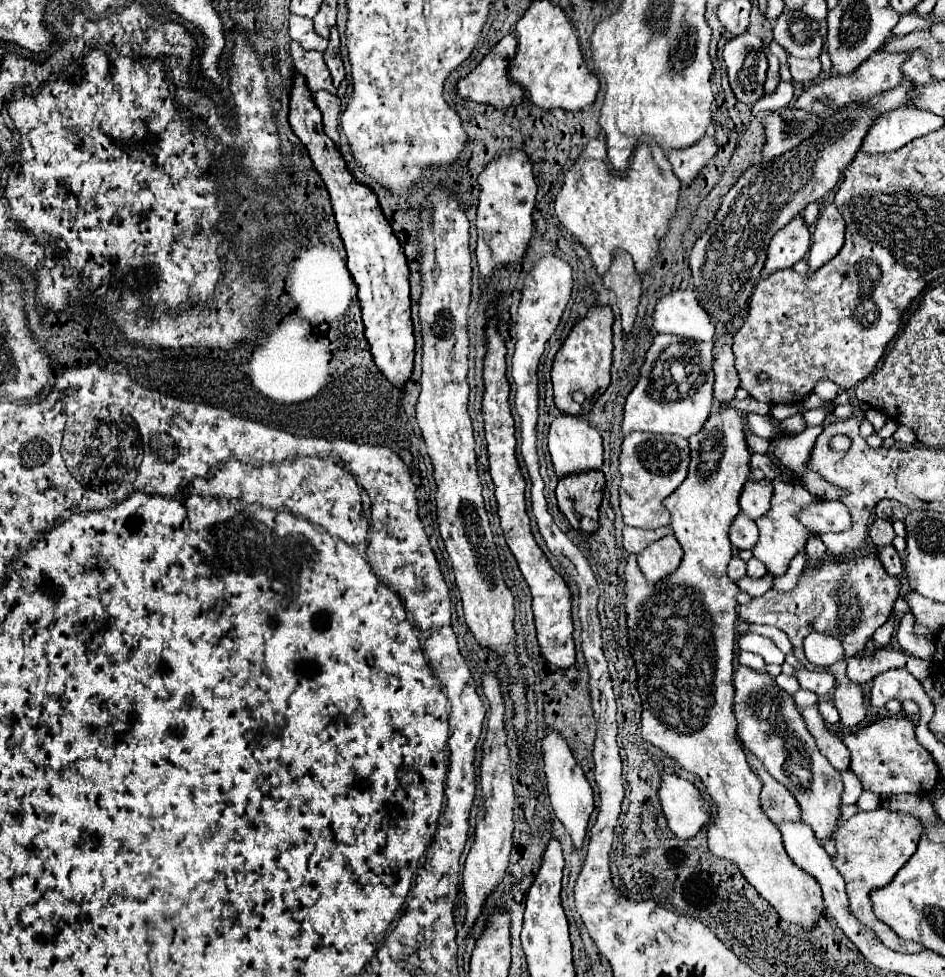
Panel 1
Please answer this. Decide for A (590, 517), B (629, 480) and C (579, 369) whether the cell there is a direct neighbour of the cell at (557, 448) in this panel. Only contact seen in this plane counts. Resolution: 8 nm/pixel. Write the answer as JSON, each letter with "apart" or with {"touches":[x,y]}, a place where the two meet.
{"A":{"touches":[580,471]},"B":"apart","C":{"touches":[569,413]}}

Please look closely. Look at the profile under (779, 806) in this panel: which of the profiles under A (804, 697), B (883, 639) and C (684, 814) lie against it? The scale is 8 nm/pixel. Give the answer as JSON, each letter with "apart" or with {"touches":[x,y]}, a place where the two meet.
{"A":"apart","B":"apart","C":"apart"}

